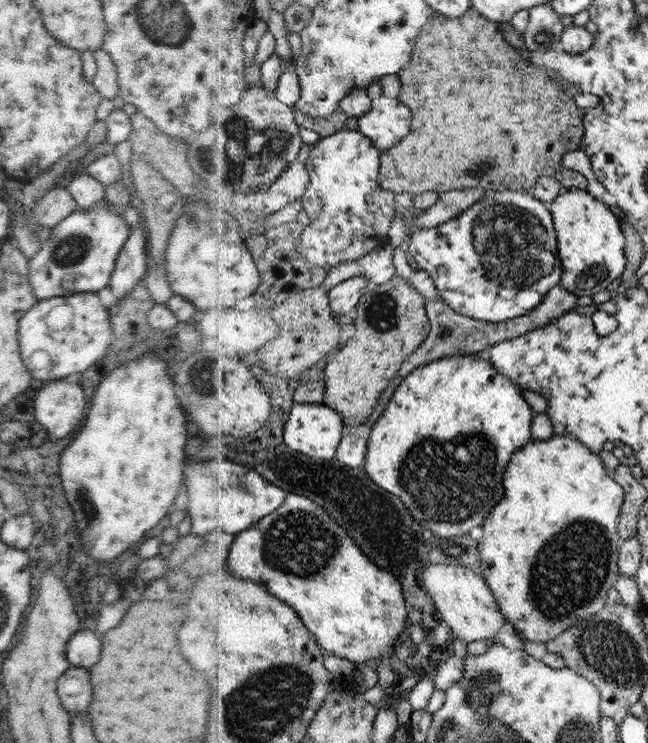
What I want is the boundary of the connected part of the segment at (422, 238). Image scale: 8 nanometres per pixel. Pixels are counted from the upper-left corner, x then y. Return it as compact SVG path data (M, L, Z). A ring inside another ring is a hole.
M504 190L488 192L485 198L464 210L462 216L442 226L414 232L406 247L421 269L432 275L440 295L456 312L497 327L508 319L532 312L544 302L550 290L561 284L564 265L556 246L556 231L548 206L534 196Z

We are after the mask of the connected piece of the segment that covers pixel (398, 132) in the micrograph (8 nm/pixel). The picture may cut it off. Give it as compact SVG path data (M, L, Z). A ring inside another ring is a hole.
M393 97L373 100L373 108L367 116L359 120L359 132L372 138L382 152L397 147L412 133L415 115L410 105Z

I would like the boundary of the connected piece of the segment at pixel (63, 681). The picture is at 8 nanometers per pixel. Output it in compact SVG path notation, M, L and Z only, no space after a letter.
M70 667L58 678L57 693L62 706L74 717L86 712L92 702L92 686L84 668Z

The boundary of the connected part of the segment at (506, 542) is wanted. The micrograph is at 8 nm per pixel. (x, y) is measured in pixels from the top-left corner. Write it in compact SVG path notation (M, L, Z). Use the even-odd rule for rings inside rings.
M555 433L548 440L530 440L526 444L526 448L522 448L522 452L518 452L518 456L513 456L506 467L504 487L504 498L490 511L489 518L483 524L484 536L479 540L478 546L480 575L483 575L486 584L492 589L502 614L505 614L506 621L512 624L517 636L530 642L548 642L568 628L577 627L581 619L596 615L605 608L608 590L612 588L616 578L619 578L618 568L616 568L618 548L621 548L621 536L618 536L620 530L618 516L621 516L620 504L622 504L622 500L625 500L625 492L622 492L622 486L618 484L617 480L612 480L606 474L602 460L598 454L592 454L592 449L588 445L582 444L574 436L560 436Z

